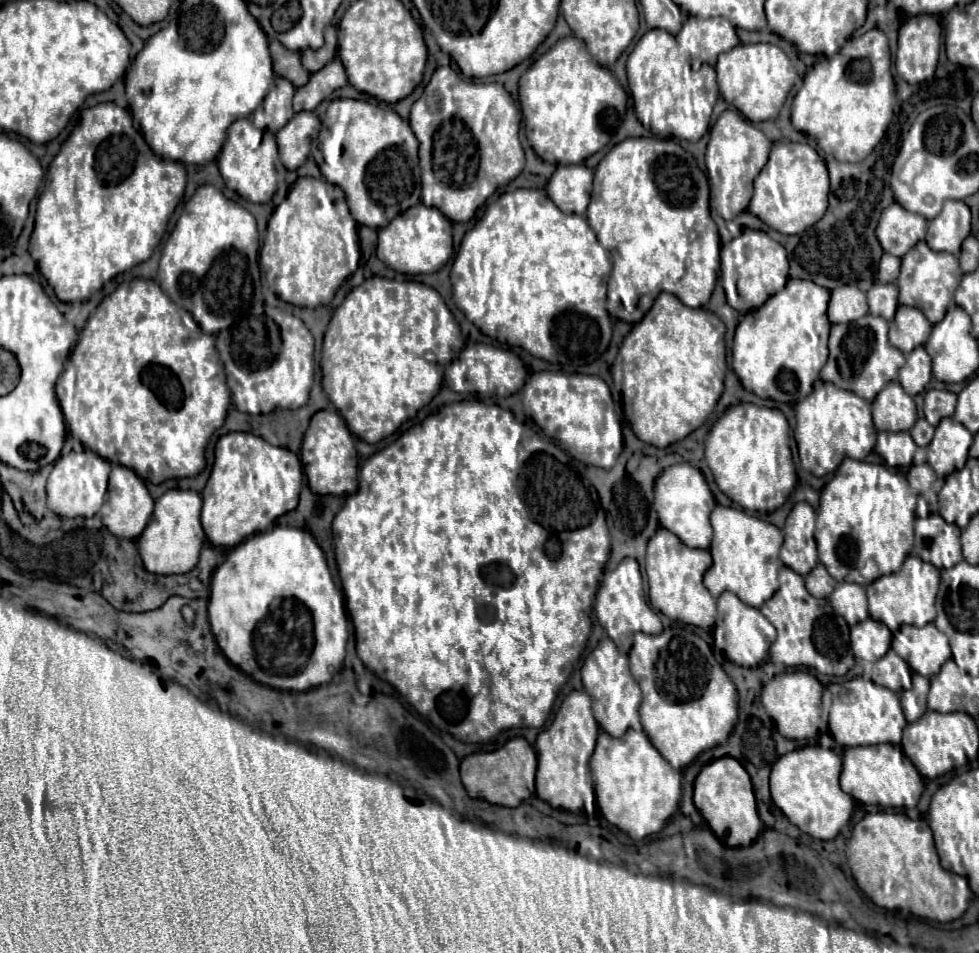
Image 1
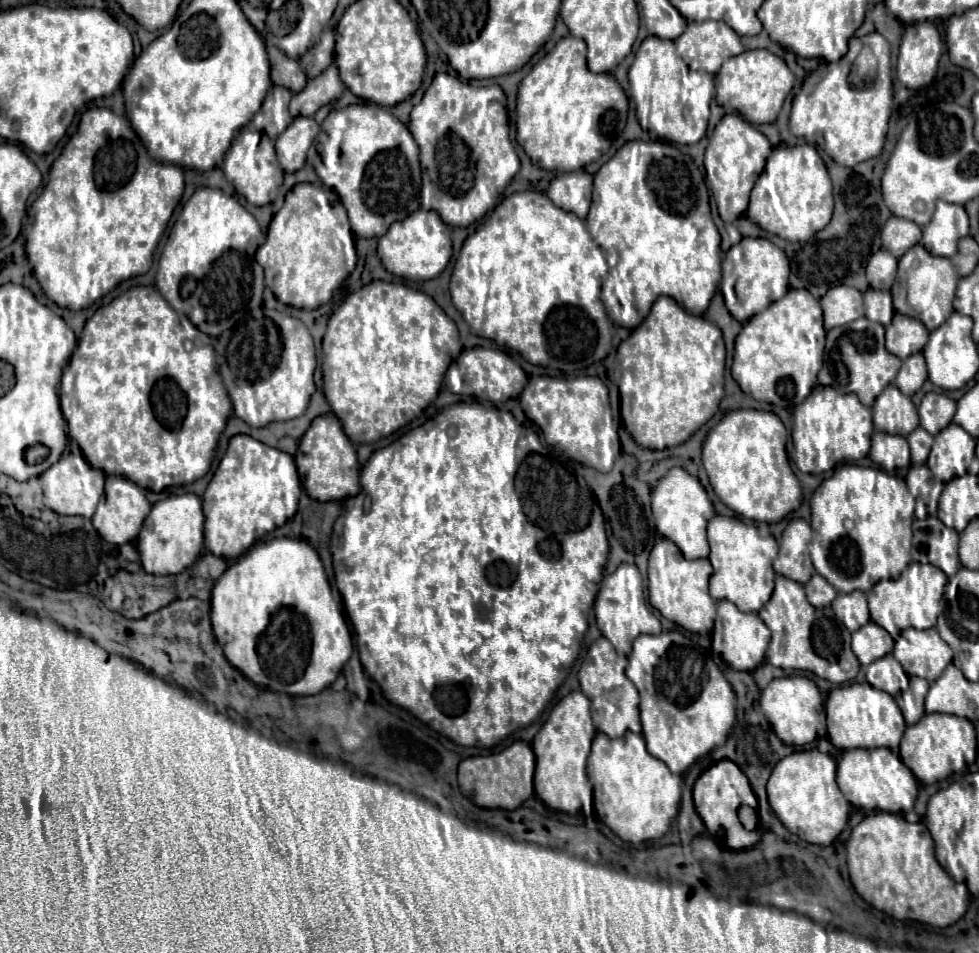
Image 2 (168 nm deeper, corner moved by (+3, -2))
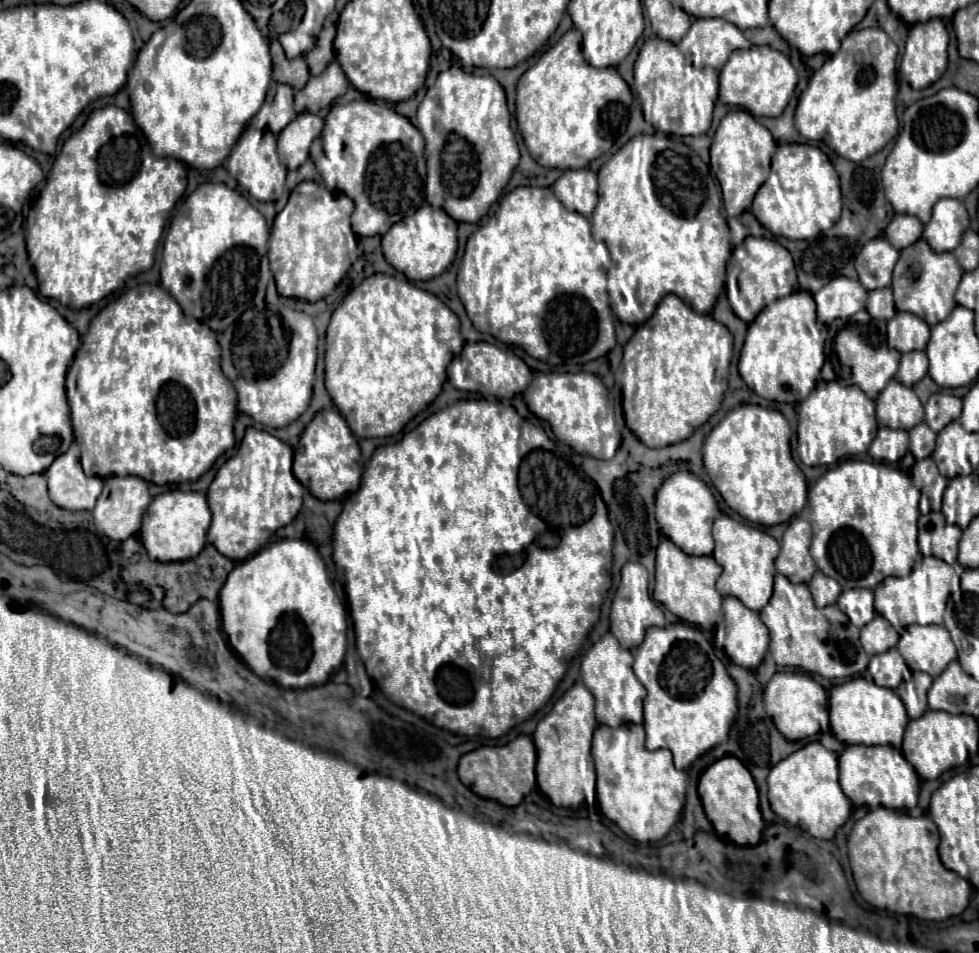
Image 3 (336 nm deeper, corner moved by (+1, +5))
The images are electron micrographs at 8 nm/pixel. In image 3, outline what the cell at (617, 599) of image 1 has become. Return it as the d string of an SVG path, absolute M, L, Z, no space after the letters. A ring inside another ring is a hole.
M626 563L622 567L622 579L620 579L620 585L618 585L616 593L614 593L612 607L610 607L610 631L620 641L620 645L624 649L634 649L636 645L642 643L644 631L648 627L652 627L652 625L664 627L666 619L664 619L662 609L650 599L650 593L648 593L648 571L640 563Z

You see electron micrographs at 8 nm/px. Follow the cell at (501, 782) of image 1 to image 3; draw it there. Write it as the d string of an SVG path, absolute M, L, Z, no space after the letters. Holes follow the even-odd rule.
M518 735L504 747L492 747L488 751L488 757L486 755L478 757L478 751L462 755L458 763L458 777L468 789L472 789L472 793L514 807L536 787L534 765L536 765L536 747L532 743L532 737Z

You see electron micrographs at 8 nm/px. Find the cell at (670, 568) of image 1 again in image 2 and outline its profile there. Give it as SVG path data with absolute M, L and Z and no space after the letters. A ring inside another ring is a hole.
M660 538L650 552L648 566L648 598L650 604L668 620L676 622L688 632L708 634L714 628L716 602L708 594L708 580L712 576L710 560L686 560L682 552L666 538Z

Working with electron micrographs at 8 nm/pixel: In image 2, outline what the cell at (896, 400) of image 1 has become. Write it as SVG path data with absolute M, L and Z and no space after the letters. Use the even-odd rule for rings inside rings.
M894 384L884 388L884 392L876 398L872 414L874 414L874 428L878 432L908 436L920 424L916 406Z

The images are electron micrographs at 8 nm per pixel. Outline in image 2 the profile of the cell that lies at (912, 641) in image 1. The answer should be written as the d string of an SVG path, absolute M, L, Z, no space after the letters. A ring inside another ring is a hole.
M906 628L896 640L892 654L908 676L918 676L928 682L938 680L944 668L952 662L952 650L940 638L936 628Z

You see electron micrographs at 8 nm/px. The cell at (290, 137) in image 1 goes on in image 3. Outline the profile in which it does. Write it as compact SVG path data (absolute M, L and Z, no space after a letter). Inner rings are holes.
M300 113L278 135L278 155L288 169L298 169L308 159L310 143L320 135L324 119L314 113Z

